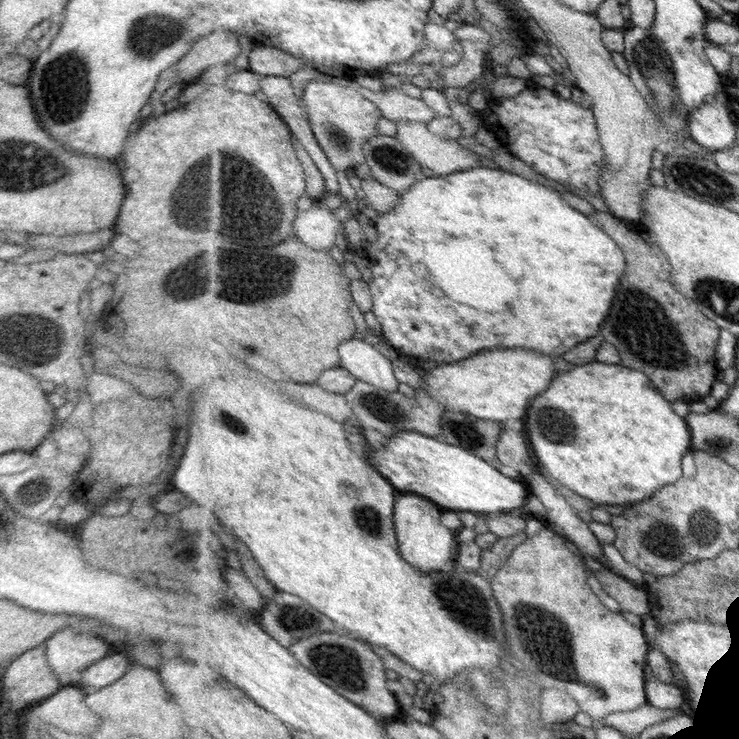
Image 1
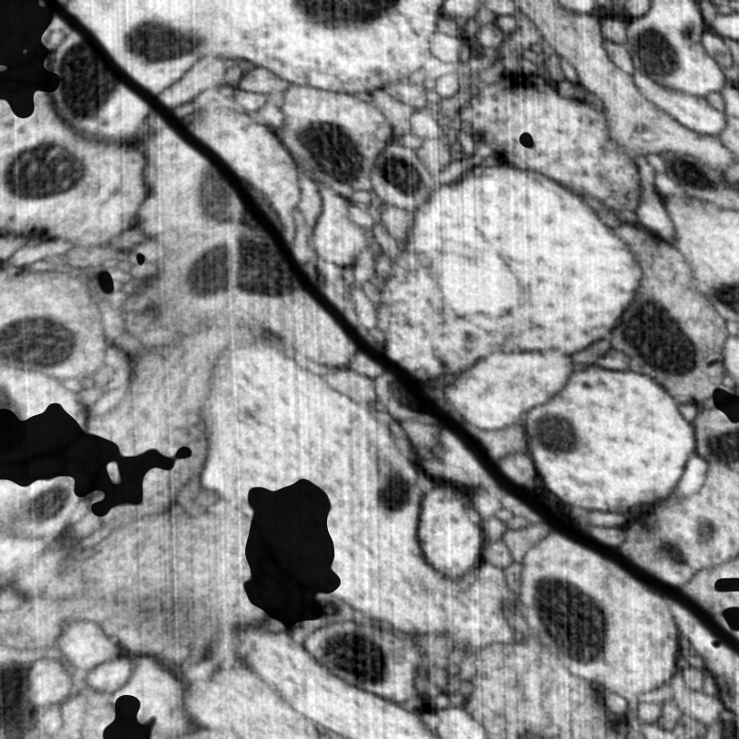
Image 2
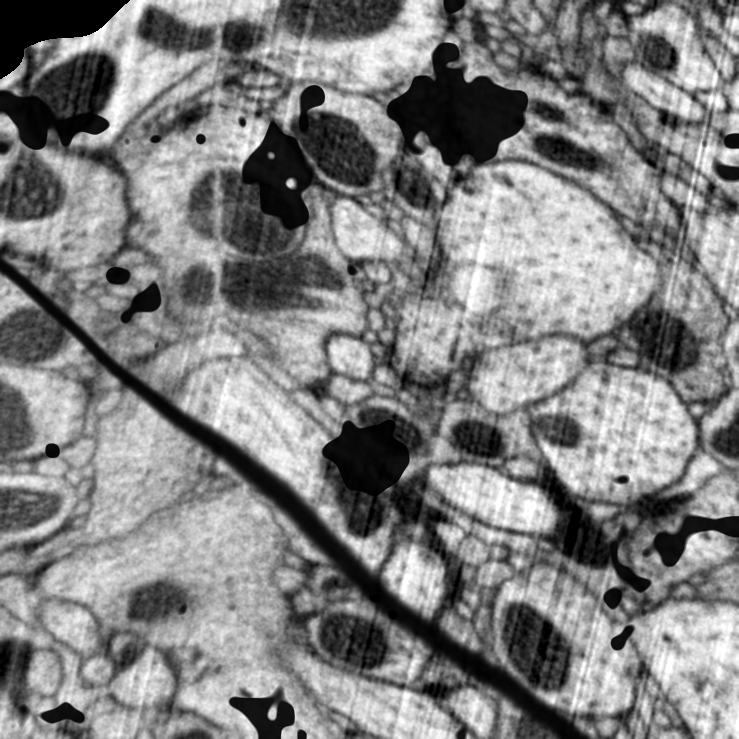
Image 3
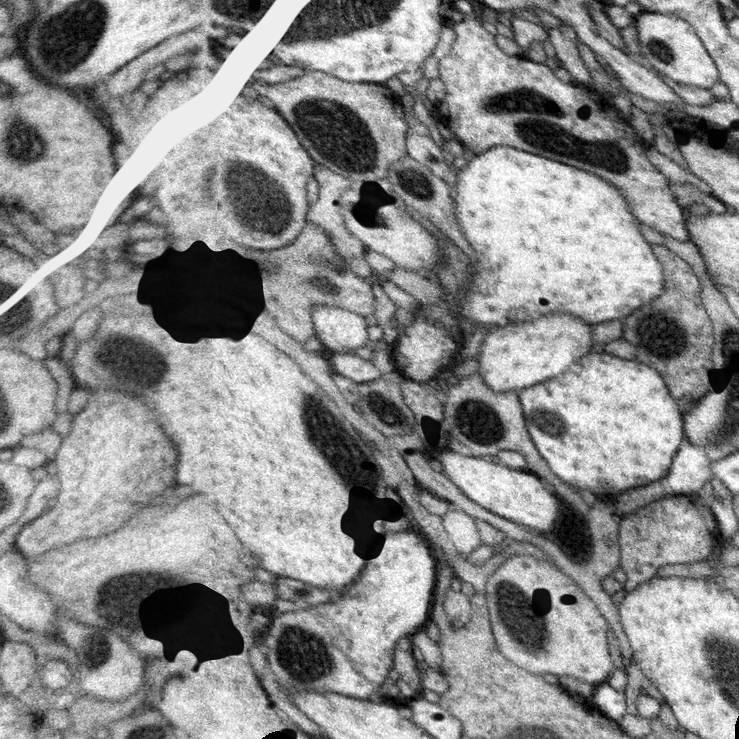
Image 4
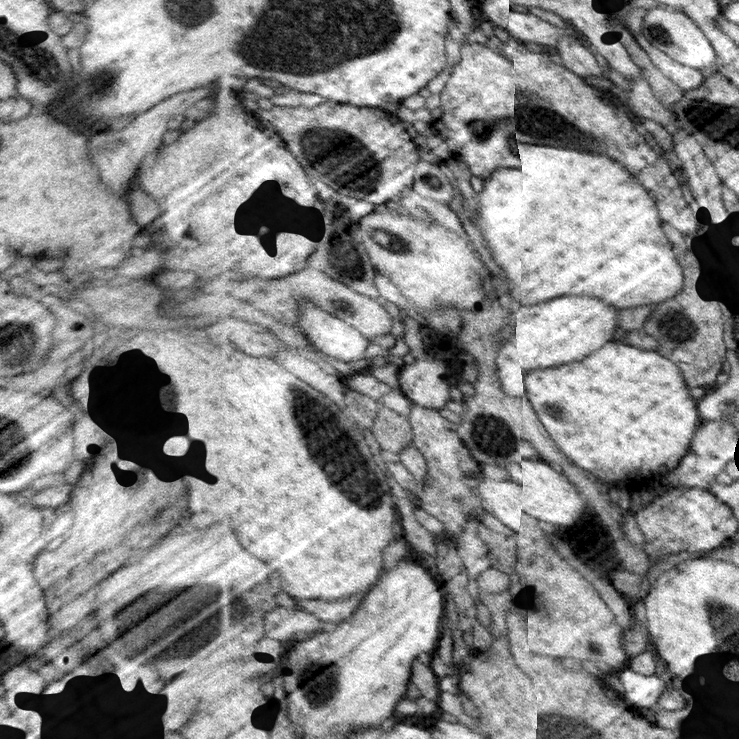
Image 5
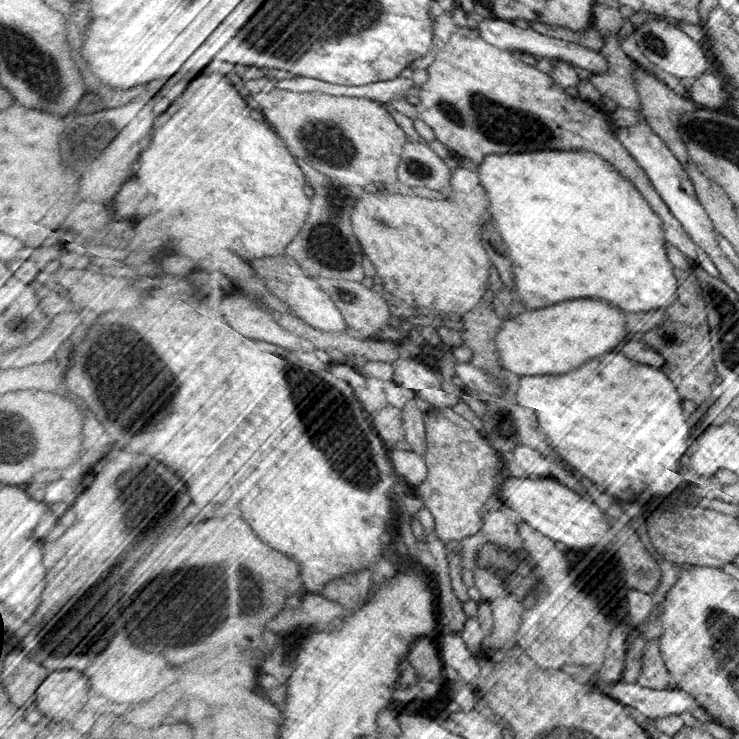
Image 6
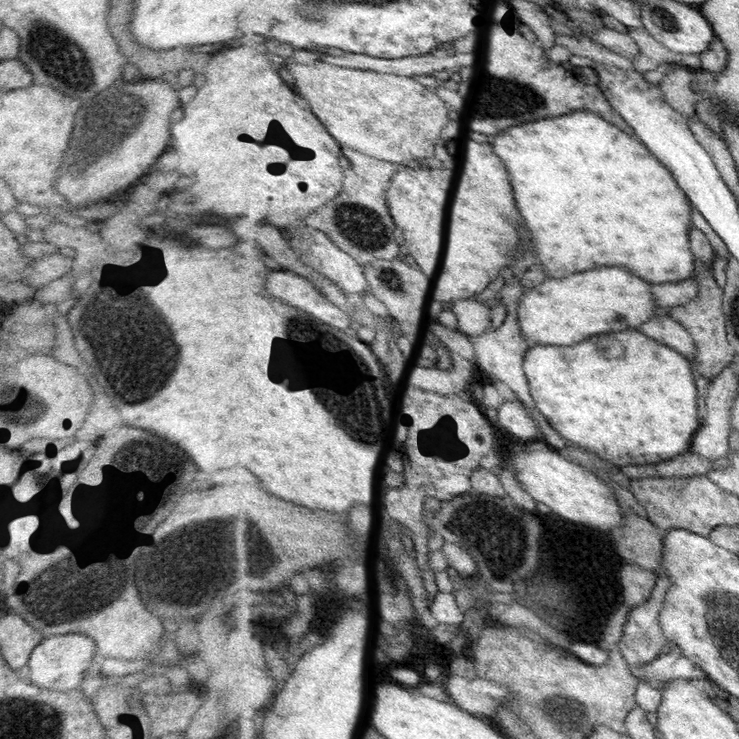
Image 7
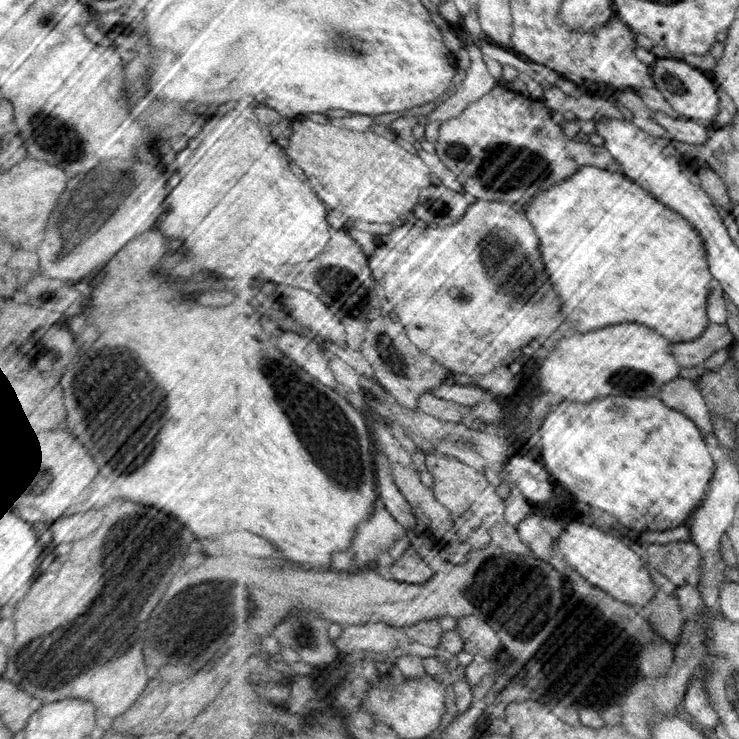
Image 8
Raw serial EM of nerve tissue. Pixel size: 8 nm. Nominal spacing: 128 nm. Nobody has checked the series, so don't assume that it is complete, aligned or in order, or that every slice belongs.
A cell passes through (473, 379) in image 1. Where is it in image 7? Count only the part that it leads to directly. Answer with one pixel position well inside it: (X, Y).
(563, 311)

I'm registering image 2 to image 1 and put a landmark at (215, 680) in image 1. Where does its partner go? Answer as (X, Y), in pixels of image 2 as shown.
(242, 681)

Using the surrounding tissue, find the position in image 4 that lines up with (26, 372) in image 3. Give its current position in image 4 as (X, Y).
(0, 355)

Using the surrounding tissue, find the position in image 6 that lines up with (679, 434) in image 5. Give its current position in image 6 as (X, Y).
(671, 444)

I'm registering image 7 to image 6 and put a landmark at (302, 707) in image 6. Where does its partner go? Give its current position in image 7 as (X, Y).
(319, 677)

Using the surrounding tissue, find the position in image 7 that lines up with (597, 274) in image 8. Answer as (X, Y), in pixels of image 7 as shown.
(582, 209)

